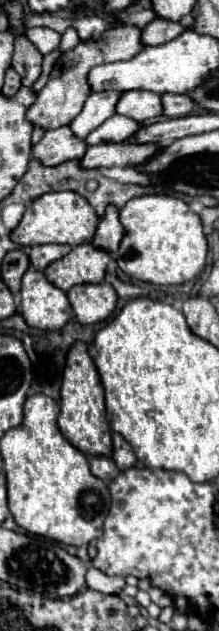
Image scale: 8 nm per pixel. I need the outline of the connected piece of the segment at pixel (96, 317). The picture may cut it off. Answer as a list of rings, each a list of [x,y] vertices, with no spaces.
[[[107,282],[73,286],[67,296],[81,324],[95,324],[105,320],[117,304],[117,292]]]

